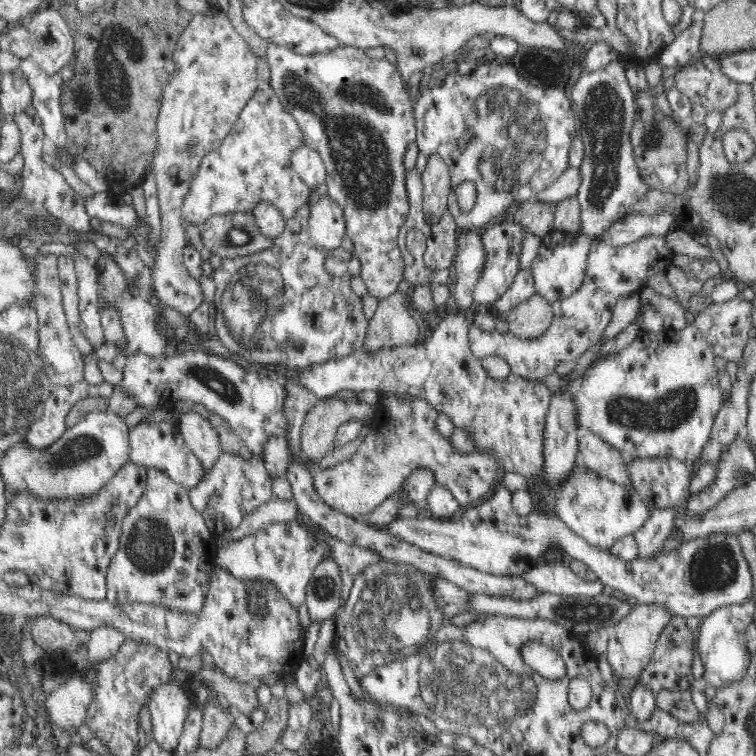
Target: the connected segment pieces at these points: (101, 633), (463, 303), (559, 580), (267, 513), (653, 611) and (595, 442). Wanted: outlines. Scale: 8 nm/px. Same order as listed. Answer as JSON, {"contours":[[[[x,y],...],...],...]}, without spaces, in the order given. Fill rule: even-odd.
{"contours":[[[[111,626],[95,628],[90,633],[88,646],[88,662],[90,666],[114,657],[126,643],[126,635]]],[[[478,231],[458,232],[457,252],[452,266],[451,294],[459,311],[467,312],[474,304],[474,287],[486,263],[486,252]]],[[[542,564],[542,566],[530,567],[523,572],[523,579],[537,586],[540,593],[552,593],[555,595],[584,596],[594,598],[603,593],[604,584],[585,581],[576,575],[572,568],[564,564]]],[[[272,498],[264,501],[257,511],[248,513],[244,516],[244,520],[239,526],[223,532],[221,540],[226,544],[235,539],[255,533],[262,525],[266,526],[269,523],[294,521],[299,518],[299,508],[296,505],[295,499],[278,499]]],[[[639,604],[633,606],[618,624],[609,629],[609,641],[606,657],[614,677],[628,677],[640,675],[652,659],[659,632],[668,624],[670,614],[661,604]]],[[[581,430],[577,437],[579,438],[575,462],[577,468],[632,487],[627,469],[631,458],[624,458],[624,455],[611,444],[604,442],[589,430]]]]}

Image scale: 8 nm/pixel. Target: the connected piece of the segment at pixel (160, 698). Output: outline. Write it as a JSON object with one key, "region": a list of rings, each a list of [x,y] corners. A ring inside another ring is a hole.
{"region":[[[169,683],[156,689],[150,699],[153,741],[161,751],[174,754],[191,705],[189,692],[180,684]]]}

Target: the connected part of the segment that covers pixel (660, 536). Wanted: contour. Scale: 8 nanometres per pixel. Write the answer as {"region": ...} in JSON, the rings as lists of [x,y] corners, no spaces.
{"region":[[[655,508],[642,528],[633,533],[638,543],[638,558],[648,559],[662,546],[672,531],[678,508]]]}

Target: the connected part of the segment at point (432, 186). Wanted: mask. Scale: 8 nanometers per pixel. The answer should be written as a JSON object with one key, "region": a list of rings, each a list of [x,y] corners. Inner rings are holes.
{"region":[[[436,154],[428,155],[421,174],[423,183],[423,214],[428,225],[436,225],[447,212],[447,200],[452,190],[448,165]]]}

